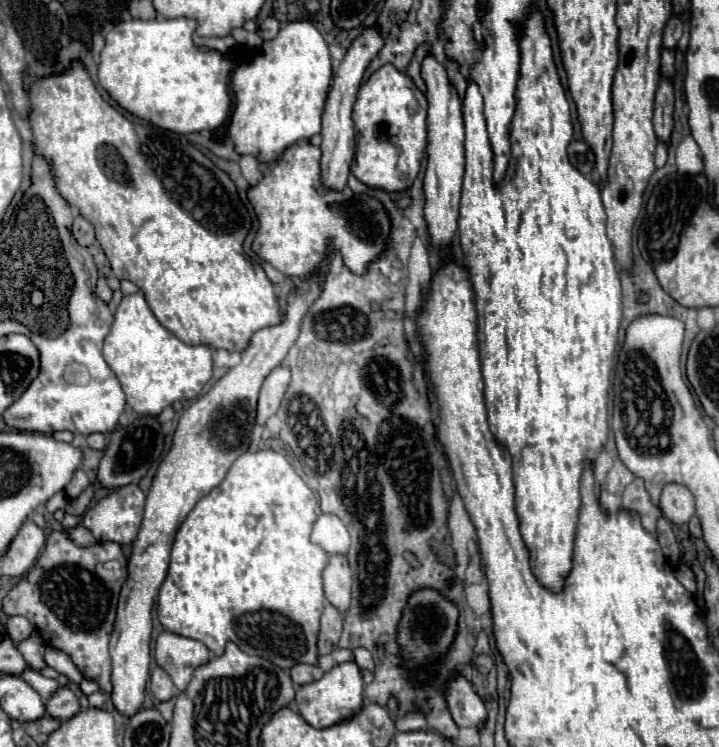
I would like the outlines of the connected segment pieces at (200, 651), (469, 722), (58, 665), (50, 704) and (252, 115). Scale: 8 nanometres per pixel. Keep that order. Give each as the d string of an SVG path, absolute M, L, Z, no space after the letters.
M163 631L155 643L155 661L161 665L173 679L175 687L183 691L191 679L191 671L207 663L209 651L203 643Z
M459 675L455 681L449 683L447 689L449 689L447 703L457 727L459 729L475 727L477 731L481 731L487 723L487 709L483 699L475 693L473 685Z
M47 647L47 651L45 651L45 663L47 663L49 667L53 667L57 673L67 675L69 681L79 683L79 681L83 679L83 675L79 673L79 669L77 669L75 663L71 661L71 657L69 657L67 653L63 653L63 651L57 651L57 649Z
M59 687L45 703L45 713L51 715L53 719L59 721L67 721L71 719L75 713L79 713L79 701L73 695L73 691L69 687Z
M291 21L281 27L275 39L263 41L261 53L249 65L239 65L233 71L230 87L235 96L235 111L229 135L235 141L235 151L269 163L289 145L319 133L329 79L329 49L315 25L311 21Z

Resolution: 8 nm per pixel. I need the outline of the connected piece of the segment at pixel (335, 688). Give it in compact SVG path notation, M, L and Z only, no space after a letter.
M341 663L327 671L319 681L309 685L301 685L295 693L295 711L311 725L311 727L331 727L355 711L363 707L363 677L359 673L357 663Z

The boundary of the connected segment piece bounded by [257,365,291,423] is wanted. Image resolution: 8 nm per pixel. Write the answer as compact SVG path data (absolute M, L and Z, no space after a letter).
M283 365L275 367L265 377L263 387L261 387L261 395L259 395L259 405L257 405L257 421L259 423L265 423L271 415L277 413L281 399L285 395L285 389L289 385L289 379L291 379L291 373Z

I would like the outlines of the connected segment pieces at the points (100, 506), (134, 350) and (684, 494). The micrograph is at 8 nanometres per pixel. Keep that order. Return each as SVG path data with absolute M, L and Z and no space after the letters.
M125 485L111 491L107 497L99 499L85 515L83 525L95 535L97 541L115 541L119 545L129 545L135 541L145 507L145 493L137 485Z
M141 291L133 295L125 295L121 305L117 307L113 327L105 337L103 357L111 367L111 371L117 375L127 395L127 405L139 415L159 415L165 407L173 405L175 401L195 399L213 375L213 349L209 345L187 345L181 339L177 339L171 331L167 331L151 313Z
M669 483L661 493L661 513L675 525L687 523L695 513L695 499L687 487Z

